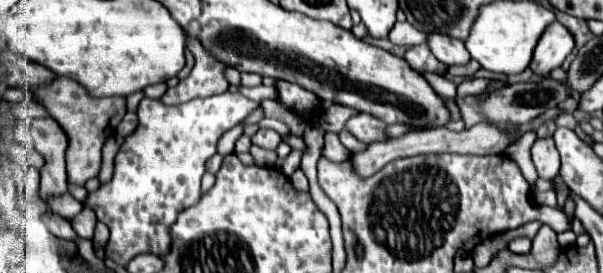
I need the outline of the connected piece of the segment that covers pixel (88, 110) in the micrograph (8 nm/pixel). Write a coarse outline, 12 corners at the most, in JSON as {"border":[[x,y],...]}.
{"border":[[75,80],[27,90],[63,126],[67,176],[85,184],[125,116],[125,98],[91,98]]}

